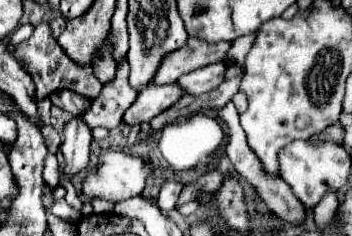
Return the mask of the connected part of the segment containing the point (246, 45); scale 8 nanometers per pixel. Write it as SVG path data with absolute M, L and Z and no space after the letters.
M244 35L244 37L236 39L236 41L232 41L232 47L228 49L228 55L224 57L224 61L228 59L232 63L242 65L246 55L248 55L248 51L250 51L250 47L254 45L254 39L256 39L256 35Z

